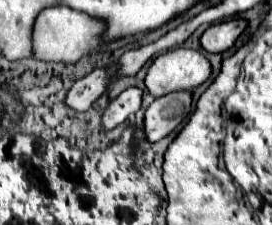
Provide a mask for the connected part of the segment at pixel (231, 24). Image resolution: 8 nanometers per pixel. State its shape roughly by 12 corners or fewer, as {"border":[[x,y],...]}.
{"border":[[245,19],[215,23],[199,37],[207,53],[223,53],[237,41]]}

